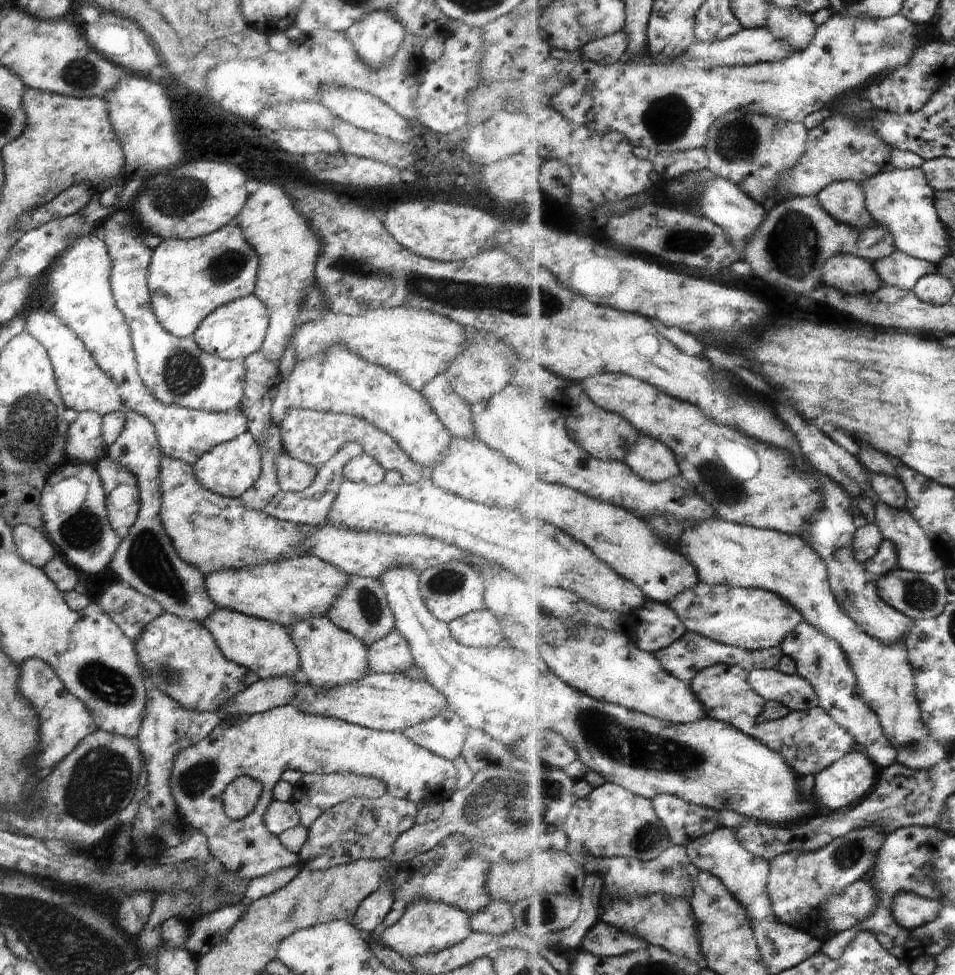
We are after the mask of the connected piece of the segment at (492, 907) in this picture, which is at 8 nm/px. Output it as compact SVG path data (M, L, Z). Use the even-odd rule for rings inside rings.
M490 901L482 911L469 916L472 932L496 936L516 931L512 907L506 902Z

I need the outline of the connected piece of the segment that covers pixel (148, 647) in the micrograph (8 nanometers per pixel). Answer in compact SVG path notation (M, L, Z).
M164 612L144 627L135 640L135 651L140 668L160 692L173 698L180 706L199 713L208 711L221 715L221 707L228 699L244 692L260 679L252 670L248 670L248 667L229 661L218 648L212 633L200 621L186 620L172 613Z

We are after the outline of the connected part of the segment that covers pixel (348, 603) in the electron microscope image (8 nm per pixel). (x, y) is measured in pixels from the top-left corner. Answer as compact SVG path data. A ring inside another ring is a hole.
M347 576L347 583L341 588L338 598L332 603L327 617L342 630L353 634L366 647L384 638L395 628L395 618L382 583L372 577Z

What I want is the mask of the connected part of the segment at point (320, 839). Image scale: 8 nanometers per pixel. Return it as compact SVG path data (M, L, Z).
M385 792L380 798L350 797L328 807L309 826L308 840L298 858L302 867L319 871L358 859L389 859L395 840L415 825L418 806L406 799L397 799Z

